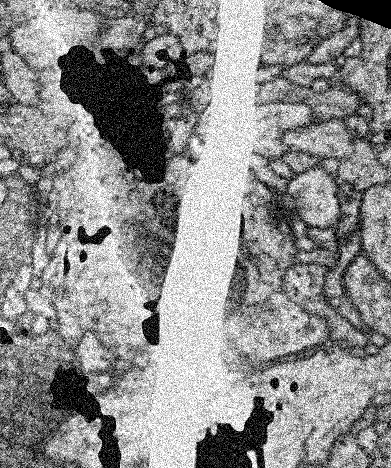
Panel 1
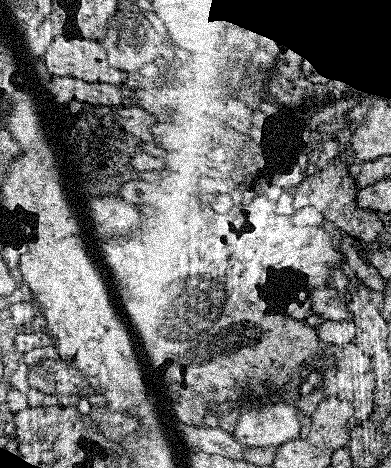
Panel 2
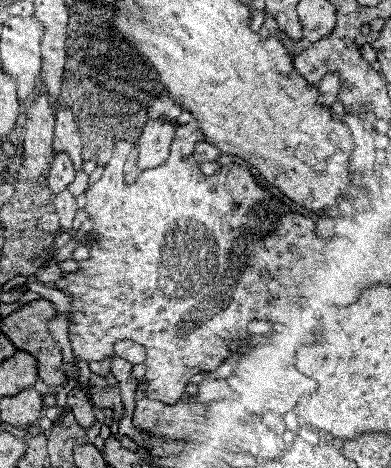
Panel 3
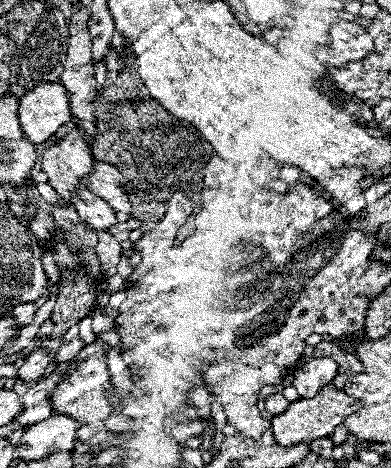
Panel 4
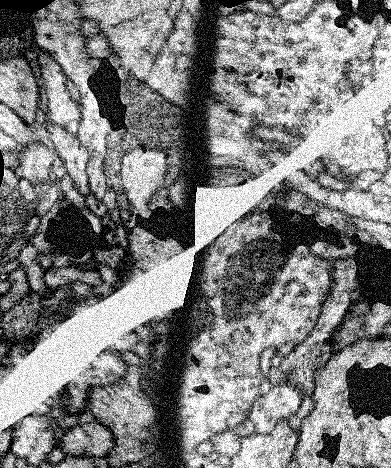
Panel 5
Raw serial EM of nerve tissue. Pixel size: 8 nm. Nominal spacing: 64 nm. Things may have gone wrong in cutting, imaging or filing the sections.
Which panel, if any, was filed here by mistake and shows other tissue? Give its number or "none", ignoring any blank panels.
none

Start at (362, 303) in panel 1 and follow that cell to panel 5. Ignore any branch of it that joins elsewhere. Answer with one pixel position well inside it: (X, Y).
(387, 313)

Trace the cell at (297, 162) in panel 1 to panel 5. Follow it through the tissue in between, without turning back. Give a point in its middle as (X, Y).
(229, 445)

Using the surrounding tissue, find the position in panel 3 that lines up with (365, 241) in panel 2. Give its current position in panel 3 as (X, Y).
(64, 378)

